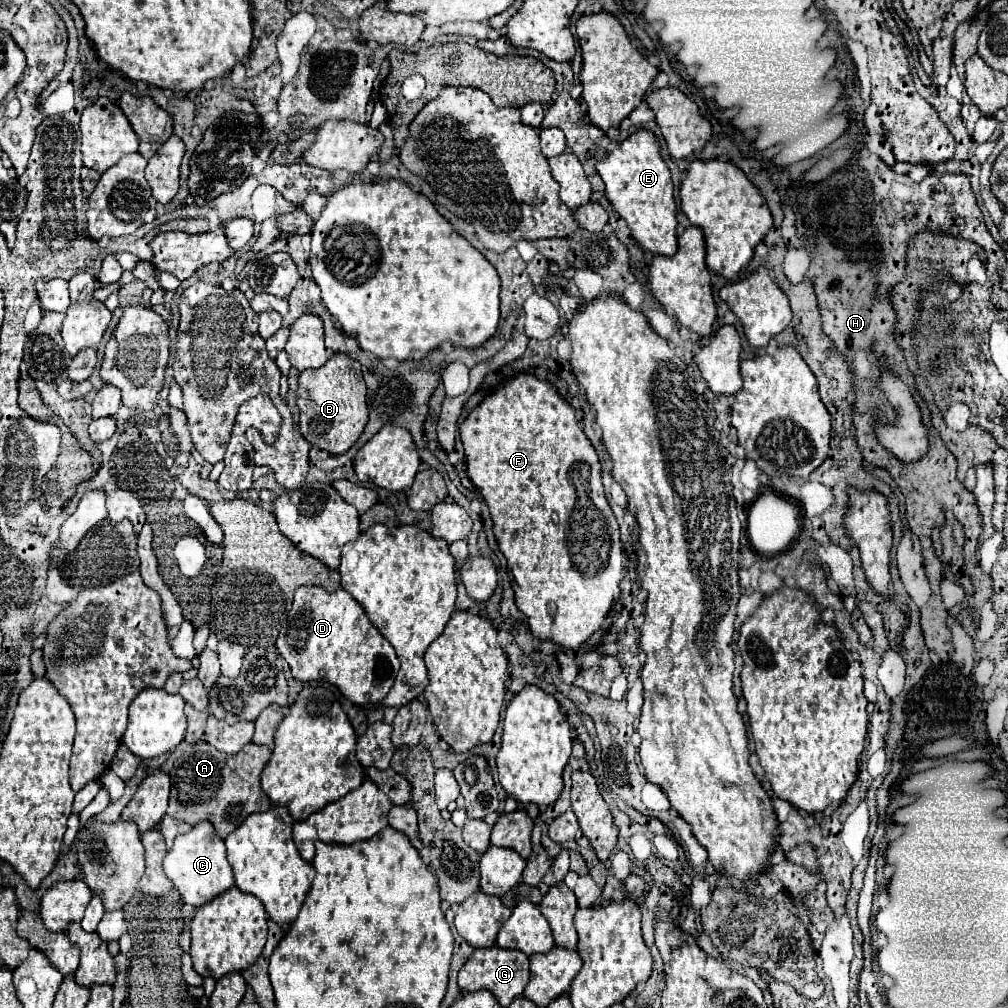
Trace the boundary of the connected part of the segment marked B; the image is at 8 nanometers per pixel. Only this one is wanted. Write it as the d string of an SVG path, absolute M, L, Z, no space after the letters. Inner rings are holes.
M333 353L323 367L305 369L299 375L297 389L299 407L299 429L303 437L327 453L341 455L361 437L367 423L367 403L365 403L365 381L361 375L361 365L347 353Z

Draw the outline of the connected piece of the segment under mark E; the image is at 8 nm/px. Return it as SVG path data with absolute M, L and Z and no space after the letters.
M639 129L607 153L597 165L597 173L605 183L605 195L615 211L627 221L633 239L655 255L677 253L677 205L673 197L673 181L669 167L661 159L659 145L651 131Z

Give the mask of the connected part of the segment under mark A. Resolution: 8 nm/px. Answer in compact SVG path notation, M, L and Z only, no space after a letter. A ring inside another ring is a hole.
M197 741L179 755L171 769L171 797L167 815L195 825L207 819L217 829L217 835L225 839L235 831L251 813L267 811L271 807L269 797L259 785L259 775L271 757L271 749L257 743L247 743L239 753L227 755L217 751L205 741Z

